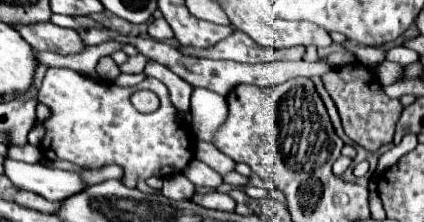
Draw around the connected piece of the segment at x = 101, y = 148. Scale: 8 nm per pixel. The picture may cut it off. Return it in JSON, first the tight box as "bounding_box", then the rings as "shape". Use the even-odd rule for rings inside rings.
{"bounding_box":[39,68,193,188],"shape":[[[47,68],[39,88],[39,102],[51,108],[51,118],[45,122],[45,138],[41,142],[45,158],[67,160],[89,170],[117,164],[123,168],[121,182],[127,188],[135,188],[139,180],[151,176],[167,178],[179,174],[193,158],[193,150],[189,150],[189,134],[175,120],[175,106],[169,98],[169,90],[153,76],[147,76],[137,86],[121,88],[113,82],[91,80],[69,68]],[[141,88],[153,90],[161,100],[159,110],[153,114],[137,112],[129,100],[131,94]]]}

